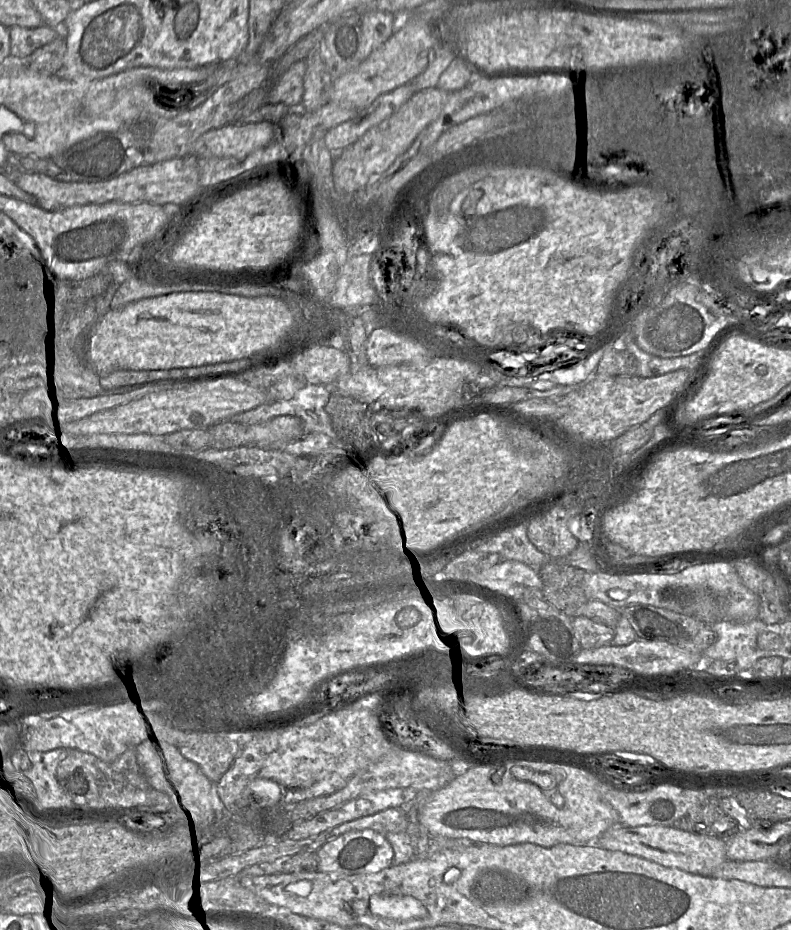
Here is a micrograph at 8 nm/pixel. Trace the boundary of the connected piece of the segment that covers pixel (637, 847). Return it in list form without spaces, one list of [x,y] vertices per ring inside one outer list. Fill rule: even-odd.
[[[614,825],[602,833],[594,844],[606,850],[639,856],[664,866],[678,868],[702,876],[713,875],[717,867],[728,859],[725,839],[692,833],[673,826]]]

